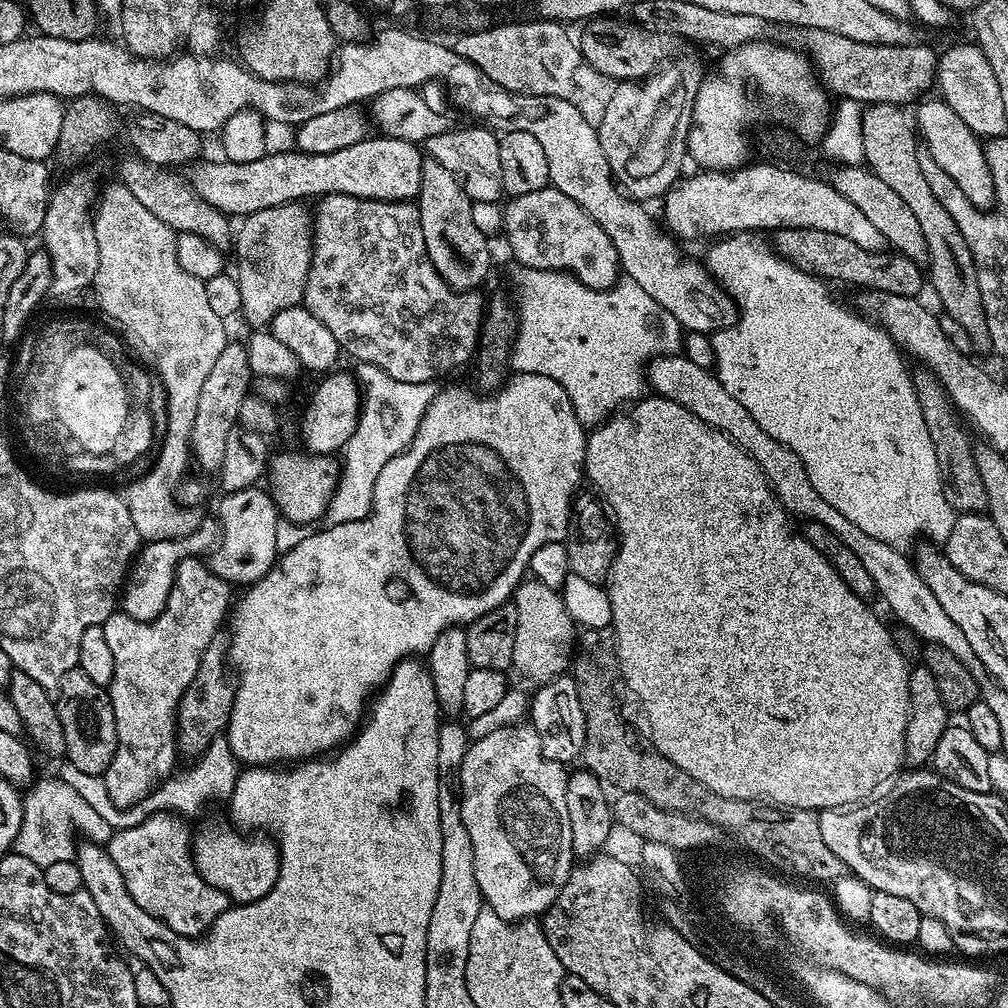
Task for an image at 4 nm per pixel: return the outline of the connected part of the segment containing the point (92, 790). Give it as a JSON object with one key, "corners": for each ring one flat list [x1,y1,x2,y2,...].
{"corners":[[221,734,211,740,207,750,195,759,194,766,180,776,179,774,174,774,168,777,146,798,140,799,129,808,122,809,115,807,114,802,111,801,103,776,83,773,78,766,68,761,61,764,62,766,58,770,58,777,75,789,80,794,80,797,95,809,110,824,112,829,117,831,136,826,139,822,144,821,146,817,150,817,155,813,171,812,177,815,191,816,190,814,196,813,214,798,227,799,231,795,240,773,239,763,233,751,230,750,228,739]]}

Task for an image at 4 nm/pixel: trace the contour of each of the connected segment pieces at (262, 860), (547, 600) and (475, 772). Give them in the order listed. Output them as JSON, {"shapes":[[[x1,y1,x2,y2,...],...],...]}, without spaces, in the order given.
{"shapes":[[[235,827,204,828,192,841,192,860,200,877,222,890,229,901,249,904,261,900,274,886,280,869,280,849,264,834,241,835]],[[535,578,521,581,513,592,513,603,518,610,517,635,514,638,513,669,533,684,548,683,565,675,571,667,576,649,576,622,568,604,557,589]],[[521,722,508,726,507,728,496,729,479,738,478,741,471,741,466,750,466,758,462,758,462,766,458,773,458,788,462,795,459,797,460,813,462,822,466,822,466,831,470,834,470,843,474,845,474,878,478,878,480,895,483,903,509,922,519,922,543,917,548,907,556,901,562,886,566,886,569,874,574,867,574,855,571,844,570,821,566,810,566,790,569,773,565,765,548,760,546,754,542,754,542,742,538,734,533,730,531,723]]]}

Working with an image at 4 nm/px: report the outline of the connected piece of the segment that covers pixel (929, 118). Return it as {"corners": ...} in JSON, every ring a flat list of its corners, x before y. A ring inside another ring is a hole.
{"corners":[[921,99,915,105,916,116,914,112,914,127,923,147,930,154,930,158,934,158,934,162,938,162,938,166,946,170,950,178,954,178,954,186,958,186,958,190,962,190,962,194,970,198,974,207,981,210,991,209,996,195,990,168,986,166,981,137,972,132,970,126,966,126,966,122,962,122,962,118,958,118,958,114,954,114,954,110,950,110,944,100,928,99]]}

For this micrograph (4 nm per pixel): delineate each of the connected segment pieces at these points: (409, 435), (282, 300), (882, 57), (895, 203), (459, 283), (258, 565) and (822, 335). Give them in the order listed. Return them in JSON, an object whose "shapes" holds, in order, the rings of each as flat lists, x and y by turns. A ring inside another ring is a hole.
{"shapes":[[[360,364,354,375,362,389,357,428,342,449,344,465,339,465,336,489,328,504,326,520,329,525,358,522,372,513,374,482,382,474,382,466,398,453,405,452,418,434,418,426,438,391,433,382,398,382,386,370,373,364]],[[305,203,279,204,266,210,256,211,241,219,237,225,232,251,236,254,236,270,234,277,240,290,241,308,239,313,244,316,252,330,262,330,271,325,271,320,284,309,297,307,302,301,307,288,309,266,312,264,312,225,311,211]],[[791,26,785,27,783,32,783,43,789,48,799,50,807,57,819,83,833,97,859,100,864,106,870,104,908,106,908,103,911,105,917,98,923,97,928,87,930,89,933,87,938,56,923,42,914,44,854,42,854,38,842,38,842,34,830,34,830,30]],[[839,165,832,171,832,176,829,175,828,178,832,188,838,190,844,198,849,198,850,202,862,211,862,214,881,231,889,247,916,263,927,263,928,251,918,218,912,213,910,206,882,178,878,178,870,168,863,165]],[[431,158,423,161,418,195,422,238,434,270,438,270,440,277,457,292,479,289,492,268,492,252,488,249,490,240,474,224,473,203,446,166,438,166]],[[253,486,246,490,238,490,221,495,220,500,220,545,212,552,212,557,207,557,206,563,218,578,222,578,229,586,244,584,251,586,262,579,272,569,278,559,278,524,282,517,275,502,272,501,271,491,260,486]],[[756,234,725,235,713,243,716,245,709,250,708,260,706,259,708,271,712,273,717,284,721,285,724,291,735,300,738,309,736,321,729,328,720,328,710,336,715,360,714,371,726,387,726,392,737,398,746,410,750,410,754,422,758,422,758,426,762,426,762,430,766,430,770,438,782,442,787,448,794,450,798,458,802,458,814,490,818,490,818,494,822,494,822,498,830,502,834,510,839,510,845,518,850,518,854,526,866,530,870,538,878,538,899,549,903,549,904,544,918,539,920,535,929,536,932,539,929,541,932,542,948,540,957,513,952,503,944,497,938,454,934,454,934,442,930,442,930,430,926,426,926,418,922,418,922,406,912,385,910,368,904,365,904,360,900,357,901,349,879,324,865,318,859,311,839,304,828,289,831,287,821,277,794,267,790,261,782,259,779,252,770,247,769,241,767,244,760,239,764,238]]]}

